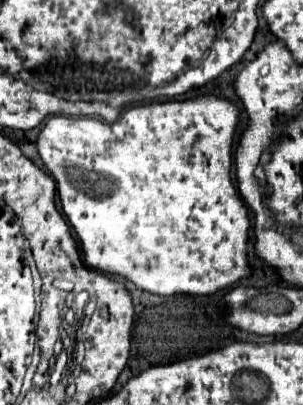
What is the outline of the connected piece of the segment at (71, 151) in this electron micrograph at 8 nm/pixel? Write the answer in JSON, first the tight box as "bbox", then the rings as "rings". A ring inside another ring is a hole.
{"bbox":[37,96,249,296],"rings":[[[199,96],[193,100],[169,100],[169,102],[153,102],[147,106],[135,106],[125,110],[113,124],[107,124],[99,118],[73,118],[65,120],[63,116],[53,116],[49,118],[47,126],[41,130],[37,138],[37,150],[41,160],[45,162],[49,174],[51,174],[51,164],[69,164],[69,176],[53,176],[57,184],[57,192],[65,210],[67,220],[71,222],[83,252],[85,252],[85,262],[91,268],[97,268],[101,272],[109,274],[119,274],[127,280],[131,280],[137,288],[143,288],[151,294],[161,294],[161,296],[171,296],[171,294],[213,294],[217,290],[229,288],[241,278],[249,276],[249,266],[247,266],[247,236],[249,236],[249,214],[247,208],[235,190],[235,184],[231,182],[231,146],[233,146],[233,136],[235,136],[235,126],[239,120],[239,110],[217,96]]]}

